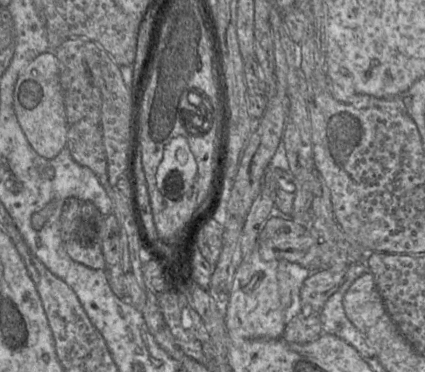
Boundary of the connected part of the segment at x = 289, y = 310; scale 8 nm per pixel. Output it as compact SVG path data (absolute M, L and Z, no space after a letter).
M257 247L242 259L234 275L224 322L231 338L276 339L285 325L301 312L299 292L310 270L285 260L264 261Z

